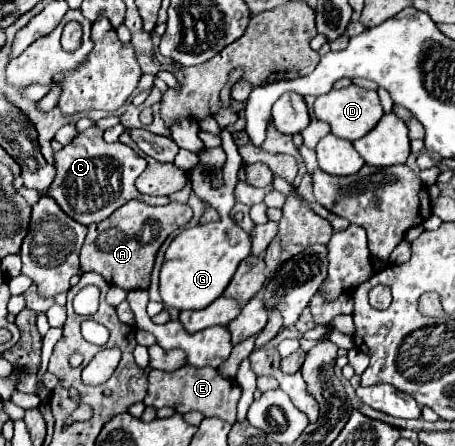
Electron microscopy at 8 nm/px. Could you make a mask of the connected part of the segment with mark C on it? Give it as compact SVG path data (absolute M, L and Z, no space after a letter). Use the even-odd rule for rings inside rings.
M93 124L89 130L81 132L73 144L67 144L59 152L55 152L55 168L57 176L49 186L47 194L53 198L59 208L71 216L73 220L89 226L93 222L101 222L109 218L119 206L129 200L143 200L153 206L163 206L169 202L167 196L147 196L135 188L137 176L145 170L147 162L133 152L129 146L121 142L105 142L103 132Z

